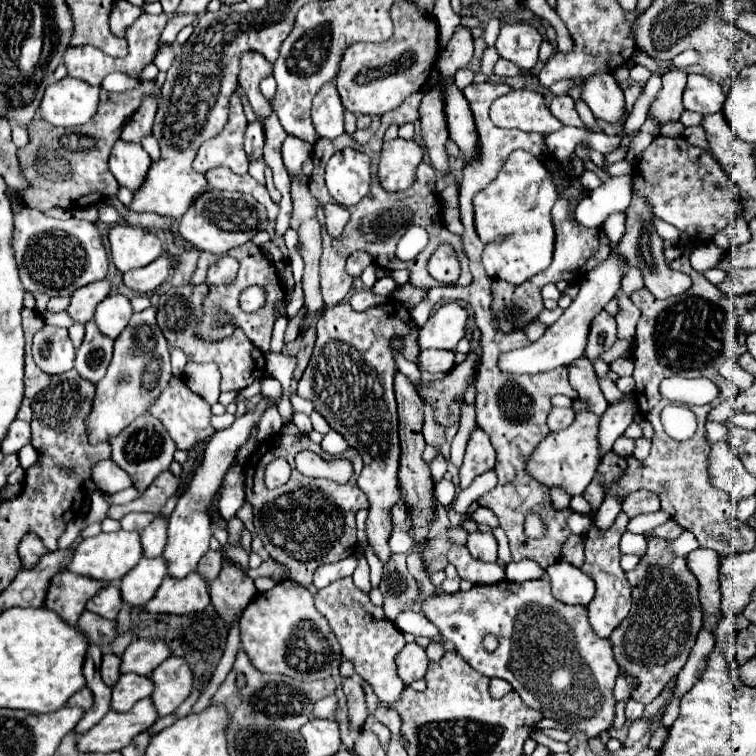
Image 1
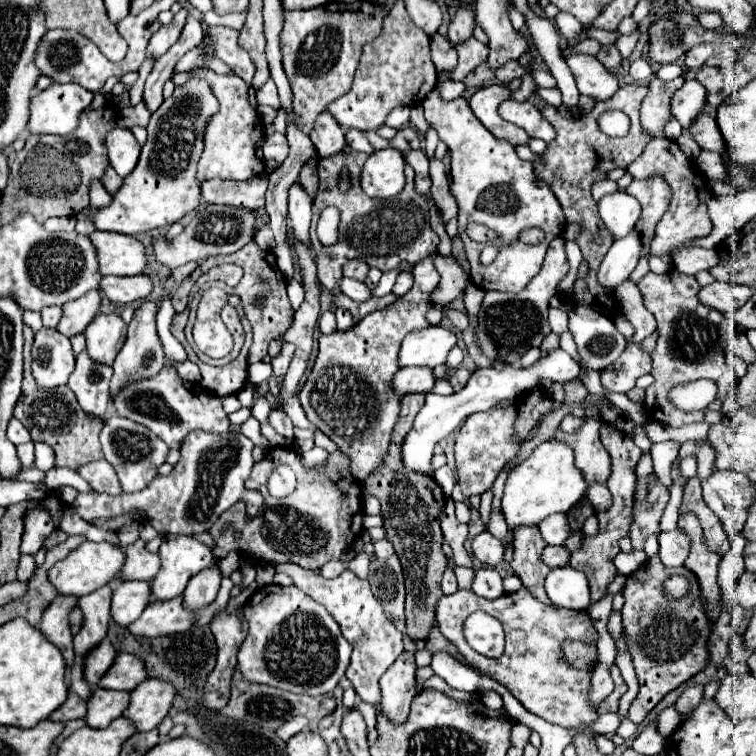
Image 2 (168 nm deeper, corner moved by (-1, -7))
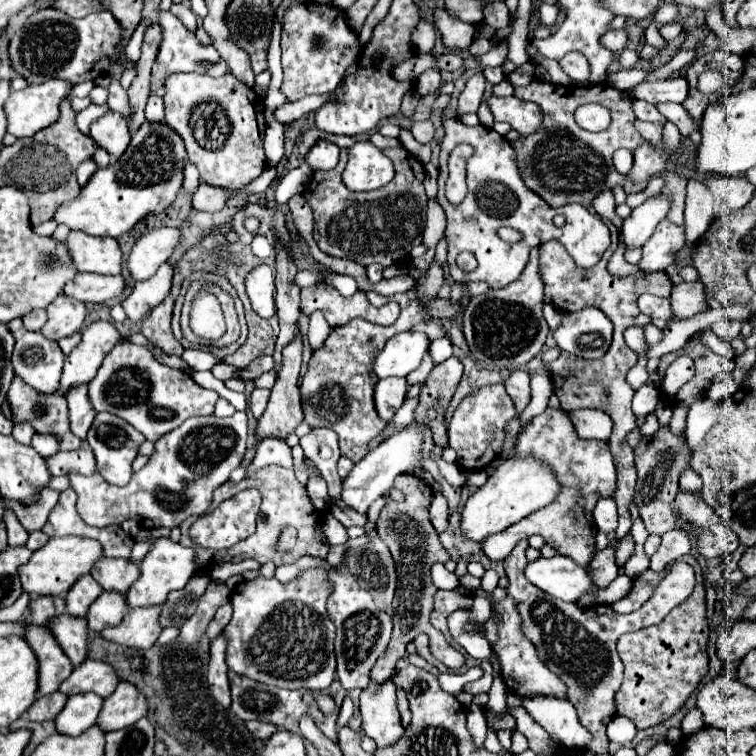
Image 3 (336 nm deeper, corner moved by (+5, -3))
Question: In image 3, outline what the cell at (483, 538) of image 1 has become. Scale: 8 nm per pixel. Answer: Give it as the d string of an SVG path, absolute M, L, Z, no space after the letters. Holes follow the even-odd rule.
M547 407L541 415L537 415L525 427L523 435L517 441L517 457L525 457L529 453L553 465L553 471L563 483L561 495L557 495L557 499L549 507L543 507L541 511L535 511L533 515L529 515L529 519L521 519L521 523L515 523L513 527L507 527L505 531L495 533L493 537L487 537L481 543L481 549L491 561L501 561L509 555L509 551L521 539L537 533L537 535L543 535L545 541L553 545L559 555L567 555L575 563L585 565L595 551L597 531L595 531L595 521L593 521L593 507L599 497L613 495L617 487L609 445L607 441L599 441L599 439L577 437L577 433L573 431L569 423L567 413Z

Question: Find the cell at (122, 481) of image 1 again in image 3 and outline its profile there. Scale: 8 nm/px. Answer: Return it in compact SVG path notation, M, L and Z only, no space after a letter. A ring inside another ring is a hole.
M81 447L77 451L59 451L57 455L47 459L47 467L53 477L79 473L91 477L97 473L97 463L91 447Z

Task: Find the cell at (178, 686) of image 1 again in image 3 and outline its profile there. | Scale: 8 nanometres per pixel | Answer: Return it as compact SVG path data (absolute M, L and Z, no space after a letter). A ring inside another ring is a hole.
M119 681L115 693L105 699L97 725L103 727L103 731L125 729L137 723L141 717L145 717L147 711L149 711L147 697L137 687L133 687L133 683Z

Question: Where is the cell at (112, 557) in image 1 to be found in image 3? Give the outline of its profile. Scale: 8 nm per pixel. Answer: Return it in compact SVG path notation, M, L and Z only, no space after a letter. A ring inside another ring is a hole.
M53 537L49 539L47 545L43 545L41 549L37 549L29 563L21 567L19 575L21 575L21 583L23 583L23 591L29 591L33 597L41 597L41 595L61 595L65 597L67 591L77 583L79 577L91 573L93 565L103 557L101 555L101 543L97 543L95 539L87 539L87 537Z

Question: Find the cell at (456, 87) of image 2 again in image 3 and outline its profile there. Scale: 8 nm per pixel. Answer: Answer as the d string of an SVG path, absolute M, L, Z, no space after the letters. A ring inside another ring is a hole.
M427 69L427 71L421 73L419 79L417 79L417 93L419 93L419 95L433 95L433 93L439 91L441 83L443 83L443 81L441 81L439 71L437 71L437 69Z

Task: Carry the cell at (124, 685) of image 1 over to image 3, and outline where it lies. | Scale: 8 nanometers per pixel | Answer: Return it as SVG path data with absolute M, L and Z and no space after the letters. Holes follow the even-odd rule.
M95 693L71 695L65 709L55 717L57 731L65 735L81 735L85 729L95 725L103 701L105 699Z

